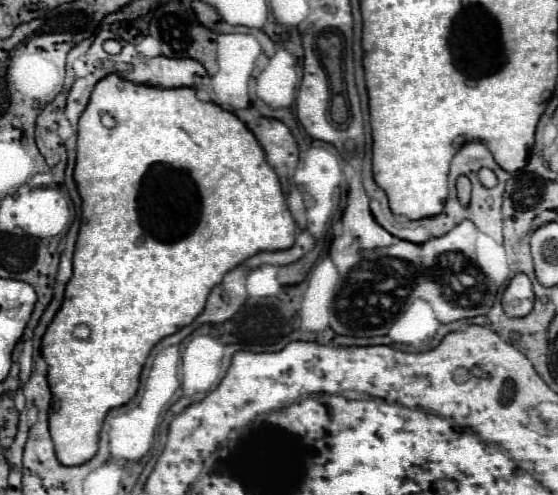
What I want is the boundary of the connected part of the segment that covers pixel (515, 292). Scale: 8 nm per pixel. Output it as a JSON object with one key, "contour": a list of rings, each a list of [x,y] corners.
{"contour":[[[519,273],[511,279],[503,293],[503,309],[509,317],[525,317],[531,313],[535,303],[531,281],[525,273]]]}

